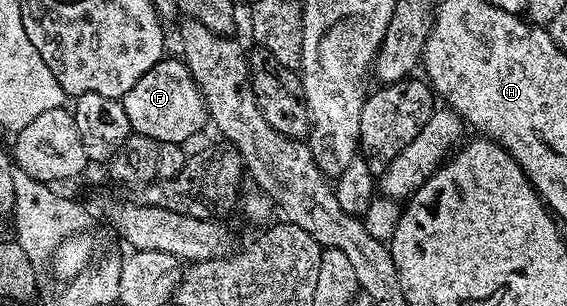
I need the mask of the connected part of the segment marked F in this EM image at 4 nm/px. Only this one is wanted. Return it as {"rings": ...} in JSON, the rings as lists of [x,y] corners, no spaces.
{"rings":[[[164,58],[158,60],[149,70],[137,78],[137,86],[121,97],[125,118],[129,118],[132,133],[145,138],[153,138],[159,144],[186,145],[203,127],[208,127],[207,103],[193,82],[191,71],[182,59]]]}

